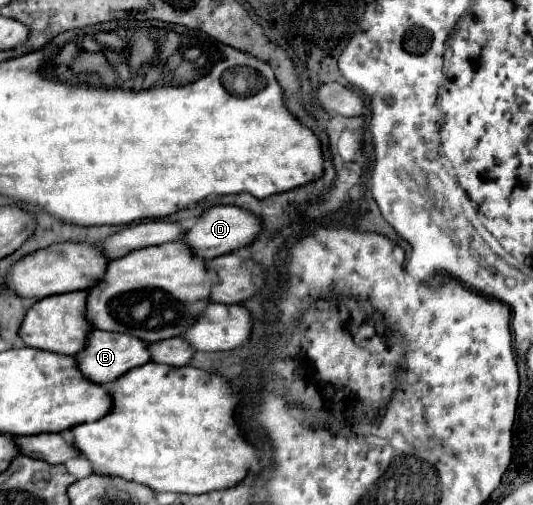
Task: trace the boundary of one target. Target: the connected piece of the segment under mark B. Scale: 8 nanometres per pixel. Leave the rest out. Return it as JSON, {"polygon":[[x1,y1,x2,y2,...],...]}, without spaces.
{"polygon":[[92,329,88,339,86,339,86,347,84,351,80,351,80,355,76,355,76,363,80,367,80,371,98,385,106,385,112,383,114,379,118,379,120,375,128,373,134,367,140,367,144,363,150,361,150,351,148,351,148,343,132,337,132,335,116,335,110,331,100,329]]}

